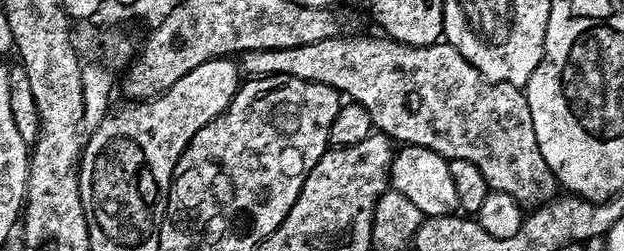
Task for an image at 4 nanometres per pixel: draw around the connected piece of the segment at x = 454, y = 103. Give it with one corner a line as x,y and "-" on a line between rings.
341,35
334,39
322,39
322,43
306,43
306,47
282,47
281,49
254,49
251,53
243,54
242,69
245,74
252,77
277,77
286,75
287,77
297,77
306,79
314,83
329,85
338,90
349,102
366,107
370,115
373,126
379,132
392,138
393,142
403,143
404,145
421,145
438,155
442,155
448,161
454,159
466,159
466,163
474,163
478,171
482,171
482,179
486,179
489,190
497,189
506,191
522,207
539,207
557,196
558,186
556,177
550,171
546,159
542,159
542,150
538,147
538,135
534,135
534,118
530,116
530,103
528,102
527,92
519,85
502,83
501,81
488,81
484,76
471,65
463,55
458,52
453,45
447,43
437,43
434,45
423,45
414,47
404,45
401,41
393,41
391,37
375,35
376,37
348,37

